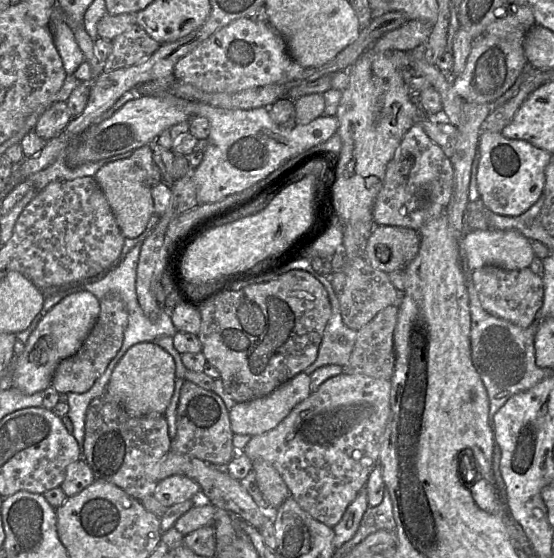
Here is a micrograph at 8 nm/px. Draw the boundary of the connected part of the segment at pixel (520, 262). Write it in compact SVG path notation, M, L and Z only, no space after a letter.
M512 229L465 231L460 246L466 271L475 271L487 265L520 270L530 268L535 258L530 240Z

